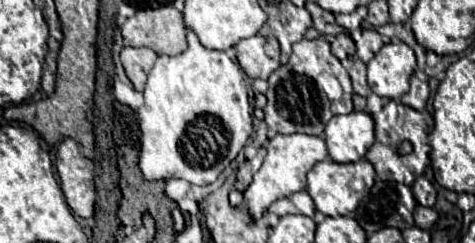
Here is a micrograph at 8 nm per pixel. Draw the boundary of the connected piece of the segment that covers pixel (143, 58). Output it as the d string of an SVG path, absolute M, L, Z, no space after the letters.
M125 46L121 50L121 62L123 62L127 78L133 82L135 90L143 92L147 74L153 68L155 60L157 60L157 54L151 48L131 48L131 46Z

